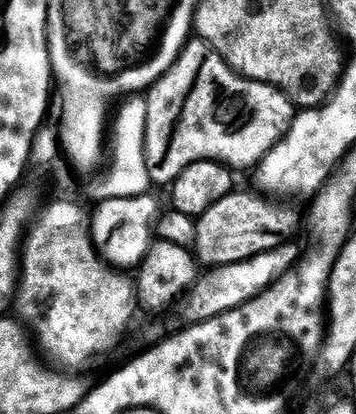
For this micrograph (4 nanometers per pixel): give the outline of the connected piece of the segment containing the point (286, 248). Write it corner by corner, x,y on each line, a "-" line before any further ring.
289,241
270,249
261,255
250,257
246,261
231,263
225,267
213,267
205,270
195,286
188,292
183,300
184,323
205,323
227,311
238,309
256,299
273,283
278,282
289,271
301,262
302,254
295,247
295,242

